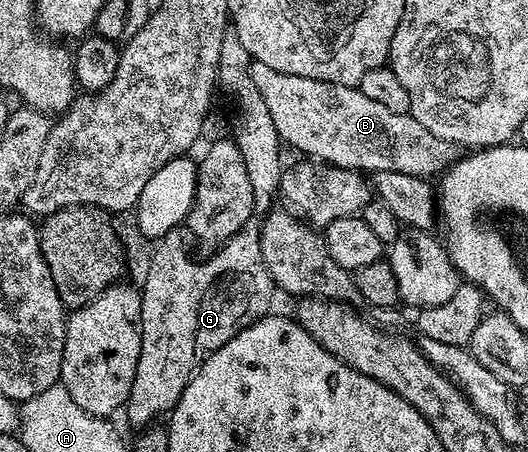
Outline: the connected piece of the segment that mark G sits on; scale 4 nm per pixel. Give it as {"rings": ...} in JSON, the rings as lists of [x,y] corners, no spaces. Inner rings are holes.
{"rings":[[[227,23],[220,46],[218,83],[221,89],[234,95],[239,108],[234,141],[244,156],[249,184],[252,185],[252,216],[236,236],[223,242],[211,253],[214,255],[203,262],[197,262],[190,255],[196,239],[184,224],[164,232],[164,236],[153,243],[154,255],[150,258],[146,279],[140,283],[142,339],[139,362],[130,397],[124,407],[127,420],[137,428],[157,423],[161,414],[162,417],[169,415],[190,377],[202,365],[202,359],[219,350],[239,330],[266,317],[273,307],[270,305],[274,302],[276,287],[260,252],[260,236],[263,221],[273,209],[281,189],[282,172],[286,166],[280,154],[281,138],[263,96],[252,81],[251,61],[236,26]]]}

